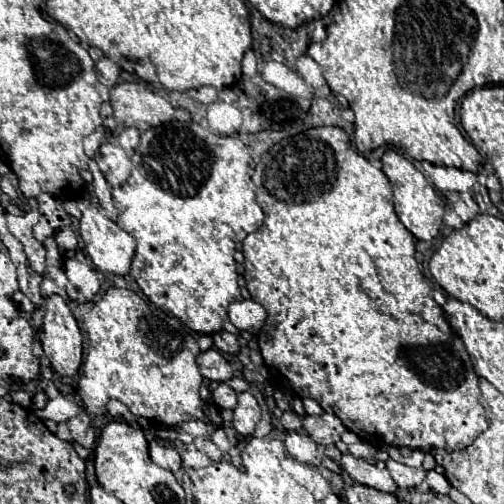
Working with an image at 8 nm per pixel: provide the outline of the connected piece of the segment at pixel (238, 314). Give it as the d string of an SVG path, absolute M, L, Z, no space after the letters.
M253 299L235 301L233 305L229 305L227 315L229 315L229 321L239 331L247 331L247 333L259 333L259 329L267 319L267 311Z

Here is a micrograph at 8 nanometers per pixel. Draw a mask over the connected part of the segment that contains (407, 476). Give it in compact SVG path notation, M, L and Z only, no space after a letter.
M387 461L387 469L389 469L395 485L401 489L413 489L419 483L423 483L423 479L425 479L423 469L413 469L413 467L407 467L397 461Z

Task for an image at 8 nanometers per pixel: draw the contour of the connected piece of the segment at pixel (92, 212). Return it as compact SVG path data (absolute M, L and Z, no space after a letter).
M87 207L79 223L81 239L93 265L103 273L127 275L136 250L136 241L97 207Z

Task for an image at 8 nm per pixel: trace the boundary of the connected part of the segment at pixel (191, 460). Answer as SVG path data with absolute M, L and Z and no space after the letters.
M183 451L183 469L203 469L211 463L211 459L199 451Z

